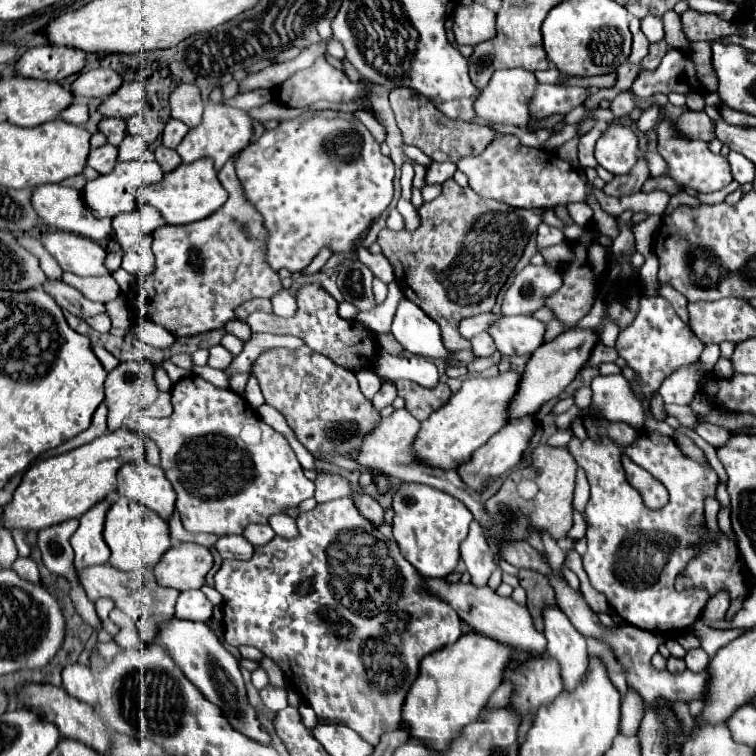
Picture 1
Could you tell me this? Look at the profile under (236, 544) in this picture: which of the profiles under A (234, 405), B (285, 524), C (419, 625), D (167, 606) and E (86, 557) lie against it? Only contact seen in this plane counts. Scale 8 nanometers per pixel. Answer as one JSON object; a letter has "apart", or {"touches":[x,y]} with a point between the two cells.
{"A":{"touches":[230,534]},"B":"apart","C":{"touches":[241,559]},"D":"apart","E":"apart"}

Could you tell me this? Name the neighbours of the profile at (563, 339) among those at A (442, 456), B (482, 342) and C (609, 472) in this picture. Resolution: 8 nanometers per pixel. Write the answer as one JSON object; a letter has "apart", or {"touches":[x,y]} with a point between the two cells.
{"A":{"touches":[511,397]},"B":"apart","C":"apart"}

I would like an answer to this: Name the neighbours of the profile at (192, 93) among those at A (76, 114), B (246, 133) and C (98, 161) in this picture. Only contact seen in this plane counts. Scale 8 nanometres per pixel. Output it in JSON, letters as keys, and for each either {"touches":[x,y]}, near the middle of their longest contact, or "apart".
{"A":"apart","B":{"touches":[201,117]},"C":"apart"}

